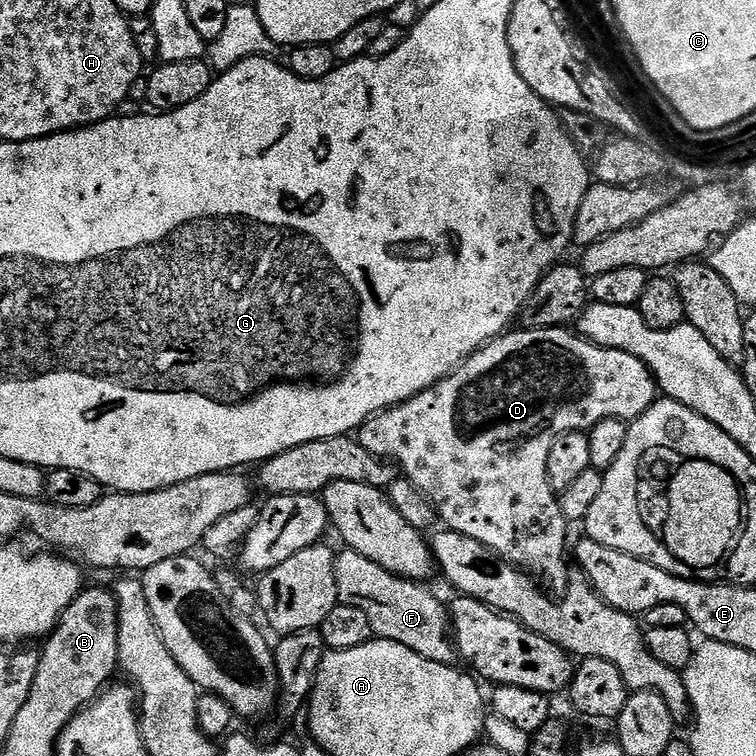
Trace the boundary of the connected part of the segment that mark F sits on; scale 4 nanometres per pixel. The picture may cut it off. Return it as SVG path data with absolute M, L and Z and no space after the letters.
M351 550L343 551L336 552L339 603L358 606L358 610L363 610L366 618L370 618L373 637L410 646L410 650L414 650L414 654L422 654L422 658L455 665L458 653L450 635L449 609L445 605L443 608L439 598L430 589L424 588L428 586L390 574L382 570L378 562L362 558L362 554Z

